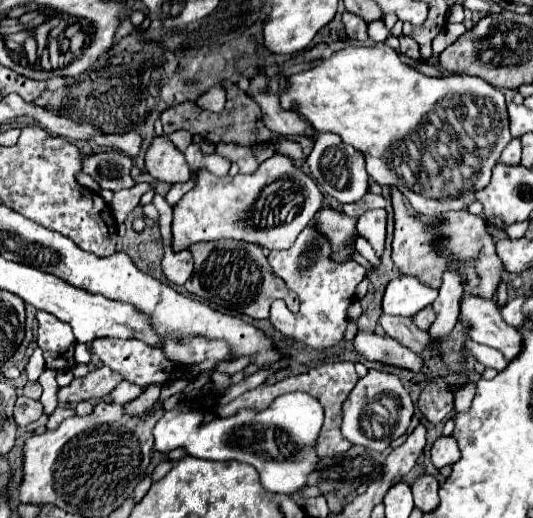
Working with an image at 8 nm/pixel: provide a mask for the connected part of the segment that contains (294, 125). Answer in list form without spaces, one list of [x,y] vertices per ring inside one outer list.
[[[256,74],[250,80],[250,92],[254,94],[254,100],[262,108],[262,120],[264,120],[266,128],[280,134],[280,136],[296,136],[296,134],[300,134],[300,136],[316,138],[316,130],[310,124],[306,124],[298,114],[282,110],[280,102],[278,102],[278,96],[268,94],[264,90],[264,86],[266,86],[266,76],[264,74]]]

